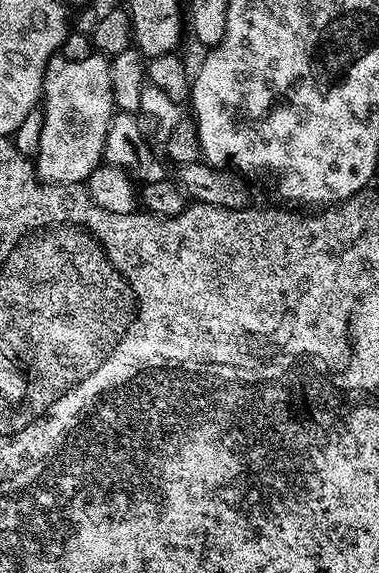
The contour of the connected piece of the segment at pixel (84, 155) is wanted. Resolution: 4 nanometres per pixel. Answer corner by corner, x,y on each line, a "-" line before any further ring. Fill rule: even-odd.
90,53
84,58
51,58
43,73
43,127
39,152
33,158
42,181
83,184
103,162
105,136
109,132
111,117
117,111
113,100
111,63
105,54

